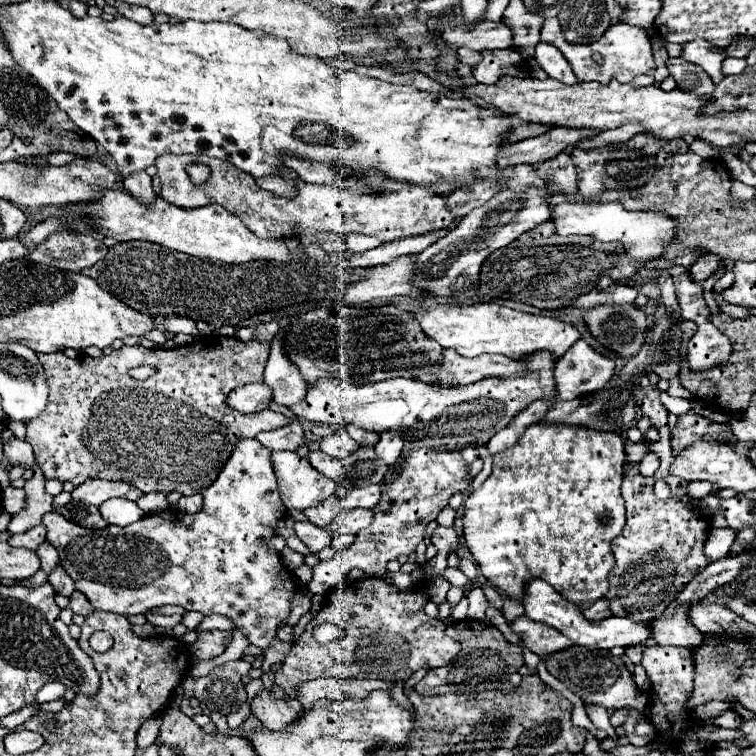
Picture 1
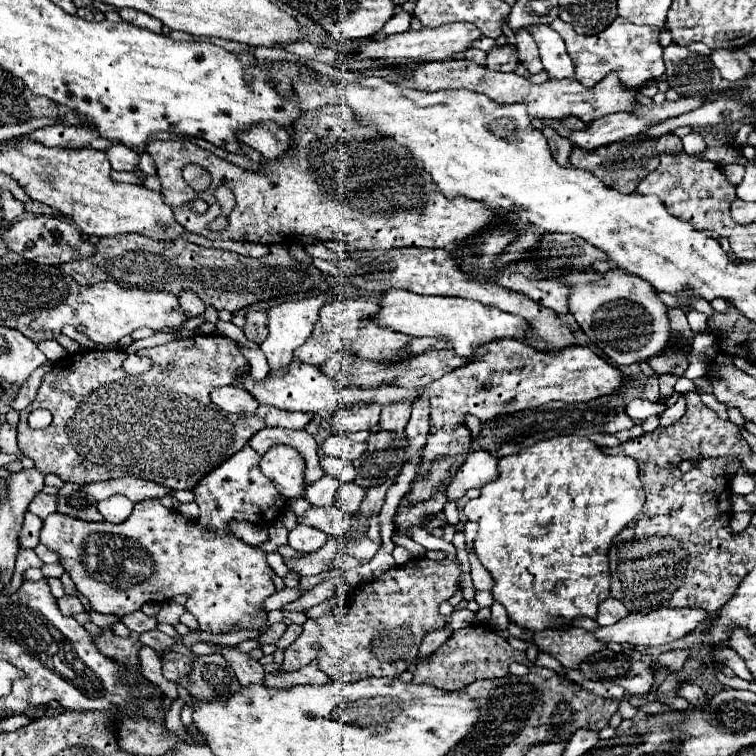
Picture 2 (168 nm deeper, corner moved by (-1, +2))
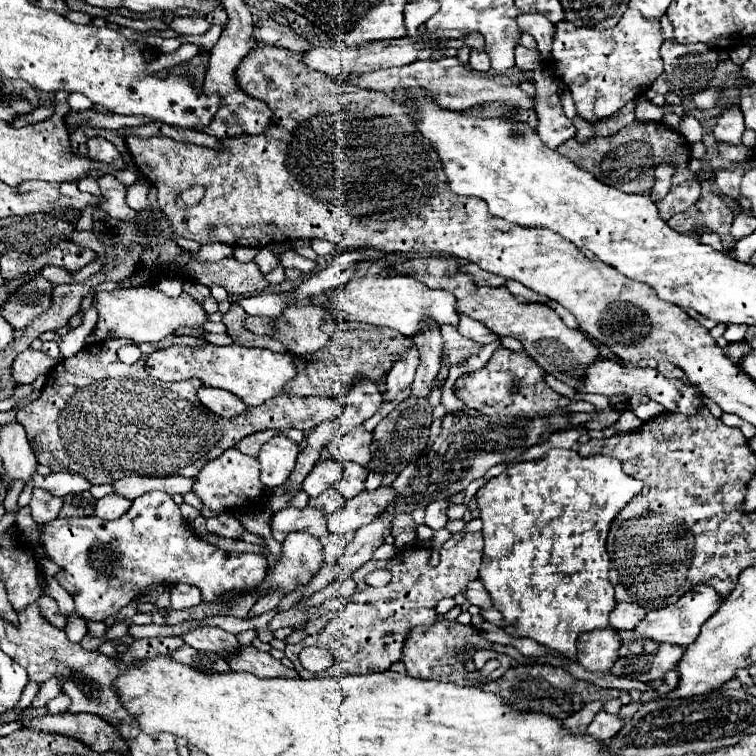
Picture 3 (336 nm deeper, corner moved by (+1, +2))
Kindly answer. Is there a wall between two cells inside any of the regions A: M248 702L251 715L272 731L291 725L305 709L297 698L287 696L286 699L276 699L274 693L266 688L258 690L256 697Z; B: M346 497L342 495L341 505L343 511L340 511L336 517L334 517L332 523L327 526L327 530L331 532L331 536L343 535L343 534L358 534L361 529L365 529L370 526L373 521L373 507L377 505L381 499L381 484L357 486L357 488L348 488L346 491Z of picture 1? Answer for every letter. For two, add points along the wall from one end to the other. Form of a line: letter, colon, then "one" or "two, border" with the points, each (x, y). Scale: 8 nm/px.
A: one
B: two, border (343, 509), (362, 507), (372, 510)

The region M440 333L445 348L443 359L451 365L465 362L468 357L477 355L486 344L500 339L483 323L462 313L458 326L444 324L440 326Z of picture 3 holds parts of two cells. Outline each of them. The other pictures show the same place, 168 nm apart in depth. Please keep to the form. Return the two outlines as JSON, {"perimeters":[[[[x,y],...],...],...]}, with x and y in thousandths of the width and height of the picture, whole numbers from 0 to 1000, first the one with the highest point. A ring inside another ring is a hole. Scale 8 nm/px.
{"perimeters":[[[[611,414],[608,415],[606,438],[610,443],[624,448],[638,458],[661,448],[660,443],[655,443],[655,440],[649,439],[639,427],[622,418],[611,417]]],[[[587,429],[582,431],[582,440],[589,460],[586,475],[597,483],[615,479],[619,472],[631,470],[639,462],[636,455],[610,443],[606,431]]]]}

